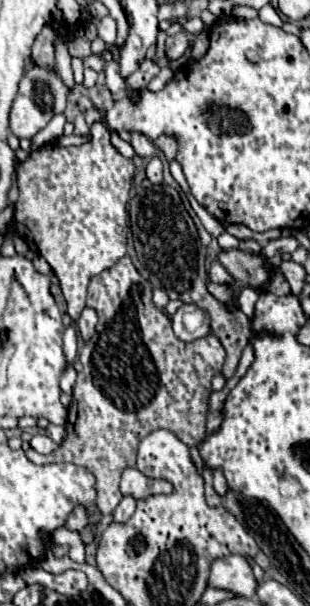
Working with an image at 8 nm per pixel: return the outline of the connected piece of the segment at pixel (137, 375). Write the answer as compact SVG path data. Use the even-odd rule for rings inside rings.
M127 255L119 259L115 267L109 267L107 271L101 271L99 275L95 275L95 279L91 279L87 287L87 307L97 313L99 323L97 333L91 337L89 343L85 343L79 353L83 371L79 373L73 387L73 403L69 407L65 425L67 437L63 445L59 445L49 455L39 455L33 449L27 449L25 453L31 463L73 463L89 469L95 475L97 511L109 515L115 511L123 497L119 491L121 473L127 467L135 467L137 445L143 437L147 437L155 429L169 429L179 435L179 439L187 447L197 447L207 437L205 415L209 409L211 379L221 373L225 351L213 333L191 343L177 339L171 329L169 317L151 301L151 287L147 279L137 273Z

